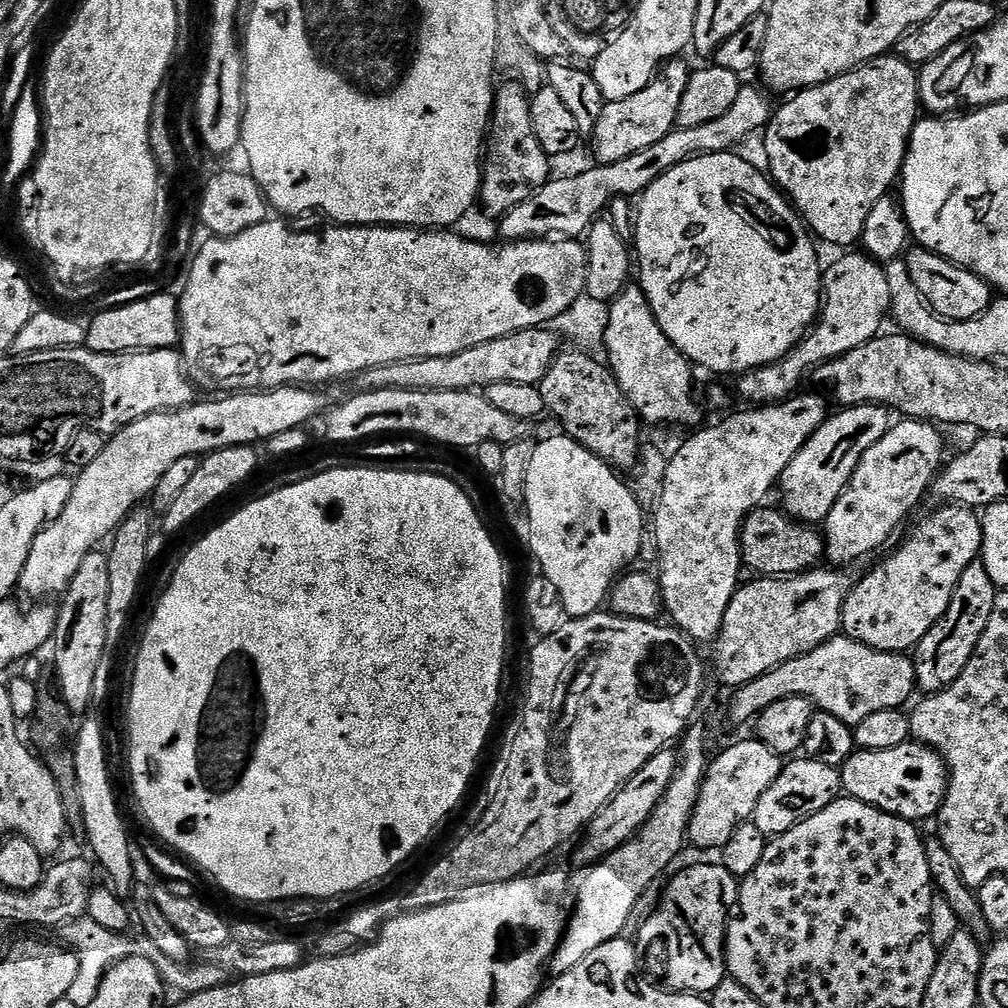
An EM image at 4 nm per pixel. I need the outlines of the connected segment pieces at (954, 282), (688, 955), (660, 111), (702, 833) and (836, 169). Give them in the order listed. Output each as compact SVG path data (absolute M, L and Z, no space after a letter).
M919 246L907 249L906 259L910 278L914 286L918 286L918 294L936 315L944 320L972 320L980 316L991 306L994 299L994 289L980 276L968 268L963 268L938 255L937 252L927 252Z
M723 864L682 869L665 886L660 905L649 914L640 937L634 940L647 975L670 992L711 994L726 979L726 929L737 900L737 877L731 876Z
M673 58L661 67L655 80L638 90L638 94L607 101L595 130L590 133L597 161L600 164L622 162L622 158L630 158L630 154L638 154L638 150L646 150L646 146L662 142L662 138L666 138L666 134L676 127L678 106L682 106L682 94L686 94L689 75L690 67L684 58Z
M751 738L752 740L740 740L737 744L729 746L725 752L720 752L711 757L708 765L708 775L705 776L700 793L696 798L696 805L692 811L692 817L688 823L687 843L692 844L696 848L716 848L723 849L726 842L730 842L730 834L734 834L734 830L738 830L738 826L749 823L751 821L754 810L758 806L758 798L762 798L762 794L766 794L766 790L770 790L770 786L774 782L774 778L778 778L778 774L784 769L785 761L774 750L770 750L759 740L759 738Z
M885 54L877 58L877 60L872 61L871 64L864 64L861 68L855 68L853 72L847 72L833 80L827 80L825 84L819 84L813 88L805 88L785 100L788 101L781 108L779 105L773 111L771 120L768 121L762 132L762 137L764 136L764 156L768 159L769 169L767 168L767 171L770 173L771 179L778 185L779 191L783 192L785 197L790 201L790 204L793 204L804 215L805 222L809 224L805 225L819 239L821 236L826 243L837 244L838 247L844 248L840 250L851 249L853 246L861 243L864 227L866 226L866 218L869 216L870 210L874 210L874 205L883 196L887 196L893 191L891 189L892 183L895 180L897 183L901 179L904 155L908 153L908 140L912 137L912 131L922 112L920 82L917 69L895 54Z

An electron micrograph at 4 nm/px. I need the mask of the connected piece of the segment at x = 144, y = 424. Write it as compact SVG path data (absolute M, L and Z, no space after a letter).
M285 386L283 388L269 388L267 390L249 390L235 394L224 394L219 398L201 399L184 408L173 408L171 412L155 412L143 416L132 424L127 424L122 431L115 433L112 440L84 469L80 477L75 477L70 494L70 502L58 514L53 524L48 524L34 538L34 546L30 546L30 558L26 558L26 566L20 575L19 591L36 598L52 598L52 595L63 594L68 591L68 583L78 574L78 566L82 566L82 558L86 554L97 551L100 543L107 541L120 527L120 523L131 516L139 500L147 501L155 492L162 474L179 462L181 458L190 456L203 457L209 452L217 452L223 448L239 448L241 446L256 446L261 442L273 438L284 430L294 430L311 425L315 416L325 411L324 396L320 390L313 390L308 386Z

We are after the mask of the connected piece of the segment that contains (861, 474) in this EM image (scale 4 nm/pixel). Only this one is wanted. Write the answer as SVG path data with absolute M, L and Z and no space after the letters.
M900 418L889 427L888 432L858 462L851 482L842 490L838 502L834 502L834 510L822 521L824 538L824 556L832 566L848 566L851 560L859 556L868 556L876 552L892 536L892 531L907 518L908 512L916 508L916 503L925 495L929 495L932 481L936 479L942 468L944 456L944 440L940 437L941 429L935 423L926 420Z

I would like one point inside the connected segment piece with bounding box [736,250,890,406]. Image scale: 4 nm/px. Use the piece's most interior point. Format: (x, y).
(856, 296)

